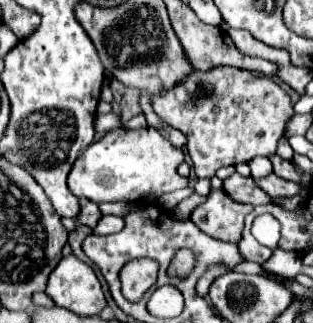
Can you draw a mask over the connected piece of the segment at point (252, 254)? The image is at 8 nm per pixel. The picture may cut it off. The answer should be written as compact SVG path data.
M259 210L257 212L251 212L247 218L245 218L245 230L243 230L243 238L241 238L241 242L239 242L239 254L245 258L245 260L249 260L249 262L265 262L267 258L271 258L271 254L273 254L273 250L271 248L267 248L267 246L261 246L253 236L251 236L251 232L249 232L249 228L251 228L251 222L253 222L253 218L259 214Z

